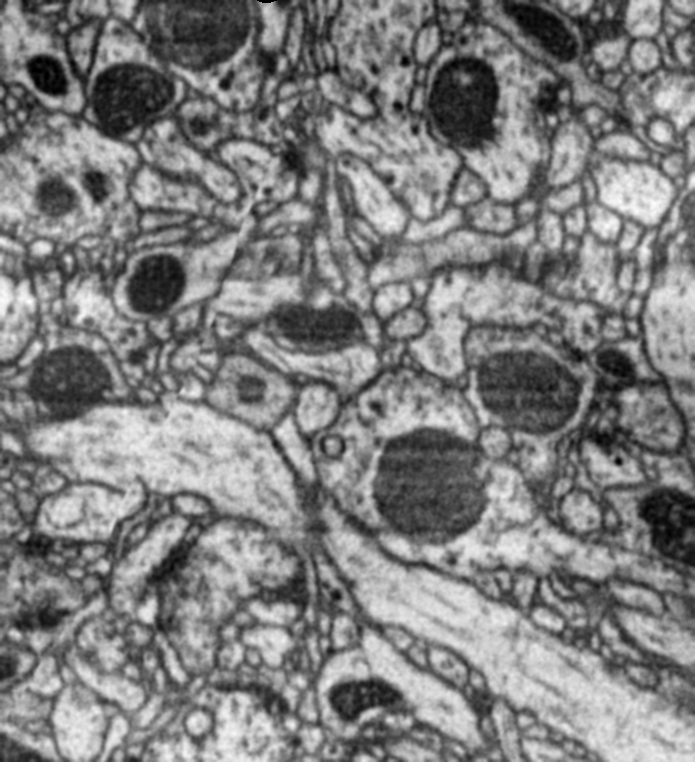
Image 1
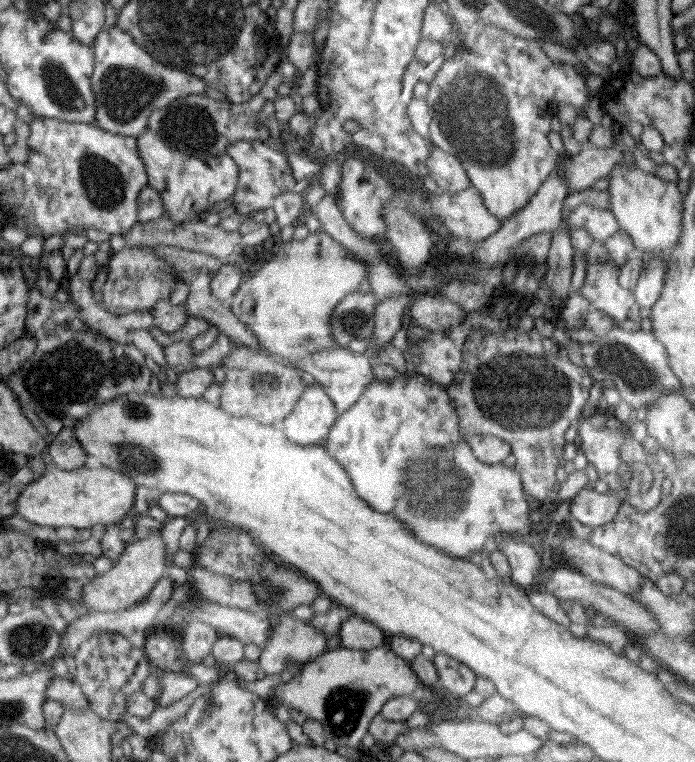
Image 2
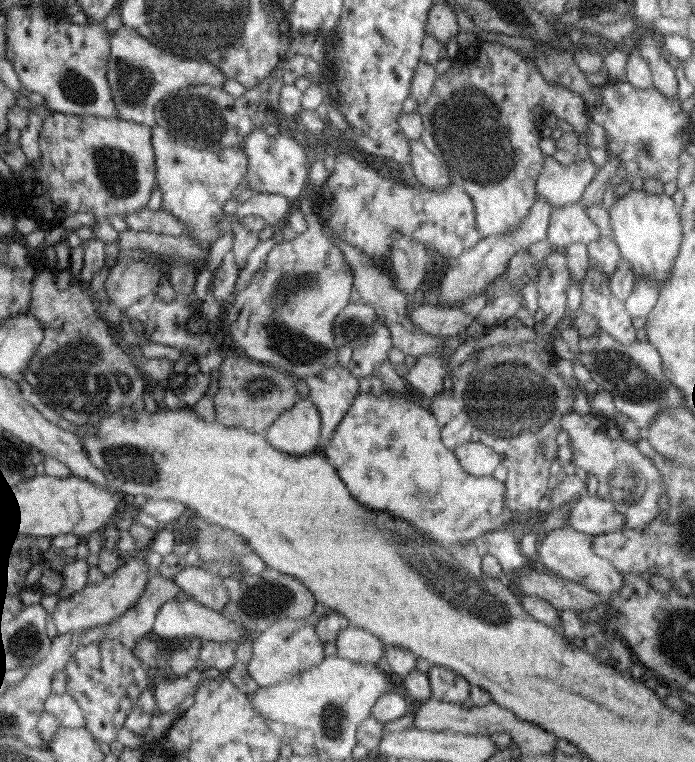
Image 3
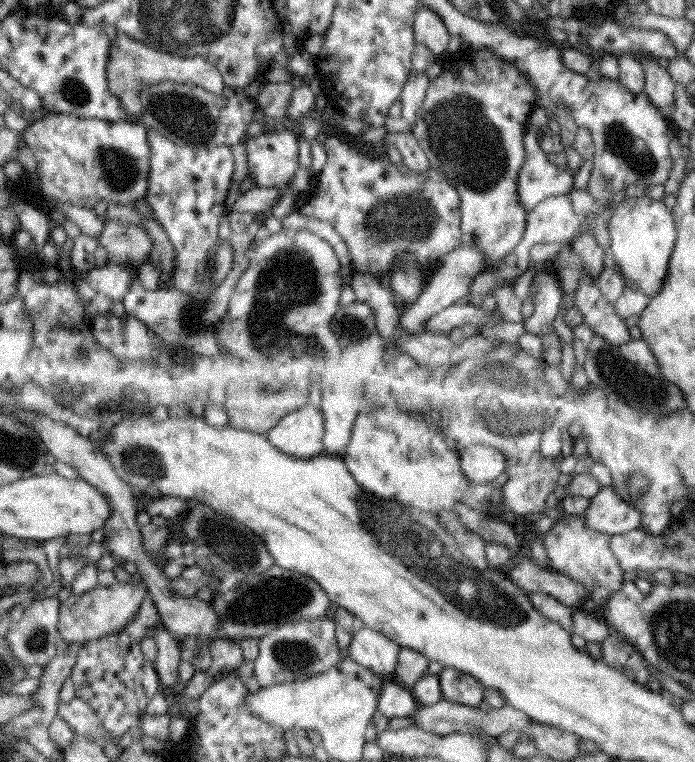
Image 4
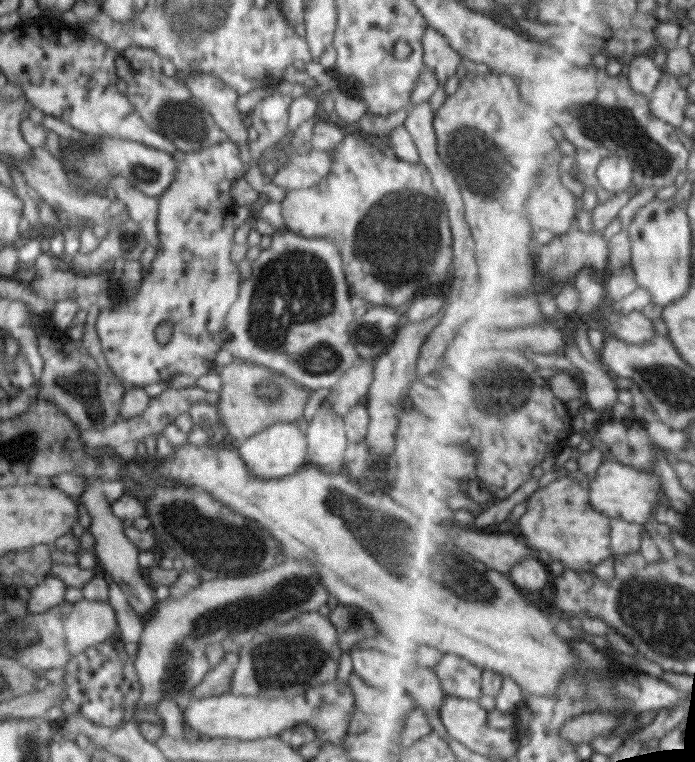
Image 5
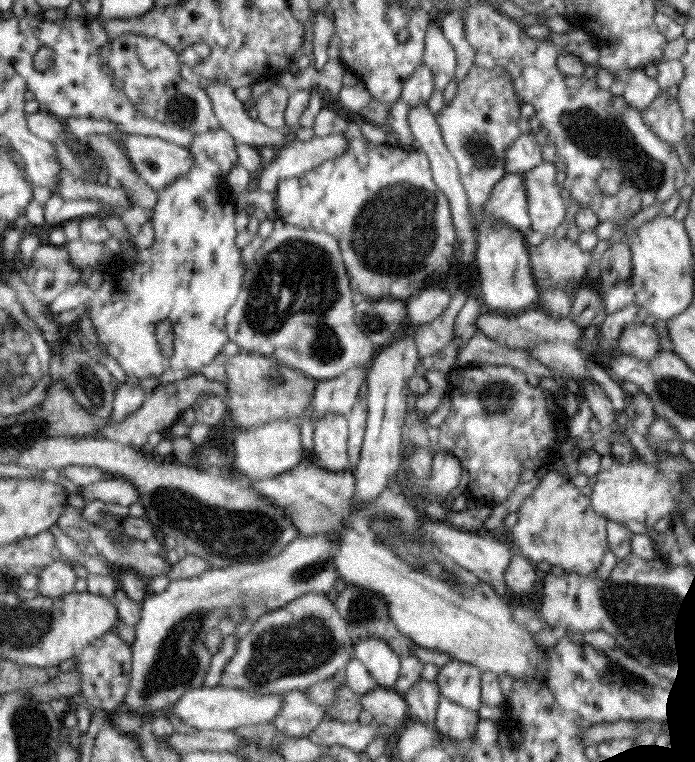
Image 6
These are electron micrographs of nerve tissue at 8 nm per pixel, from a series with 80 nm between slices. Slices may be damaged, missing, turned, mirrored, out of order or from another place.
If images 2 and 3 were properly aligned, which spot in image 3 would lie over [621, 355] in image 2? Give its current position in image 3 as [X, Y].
[613, 364]

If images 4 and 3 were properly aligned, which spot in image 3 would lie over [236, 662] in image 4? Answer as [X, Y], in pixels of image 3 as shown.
[227, 661]

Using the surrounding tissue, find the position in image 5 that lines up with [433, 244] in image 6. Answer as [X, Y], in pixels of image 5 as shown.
[431, 253]

